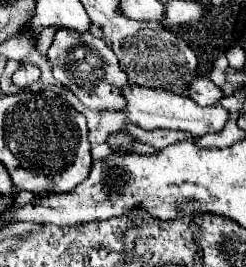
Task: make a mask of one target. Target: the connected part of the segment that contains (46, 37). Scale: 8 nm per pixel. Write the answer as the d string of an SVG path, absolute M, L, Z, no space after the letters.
M55 26L47 27L39 33L36 48L41 54L47 53L51 45L51 41L53 40L54 35L59 28L60 27Z

